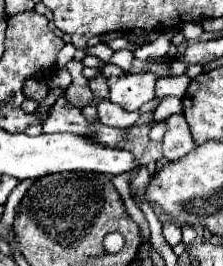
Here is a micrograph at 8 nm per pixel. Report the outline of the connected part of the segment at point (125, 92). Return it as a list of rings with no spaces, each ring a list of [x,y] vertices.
[[[123,74],[109,78],[109,100],[125,110],[139,110],[143,104],[155,98],[153,74]]]

